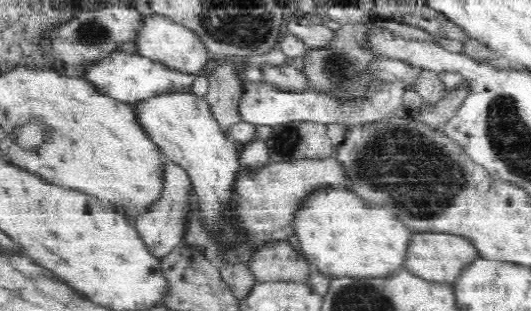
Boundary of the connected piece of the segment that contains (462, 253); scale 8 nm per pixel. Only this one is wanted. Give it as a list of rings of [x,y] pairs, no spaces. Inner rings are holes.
[[[417,232],[407,252],[405,269],[431,282],[453,284],[467,266],[480,257],[478,247],[467,237],[447,232]]]

